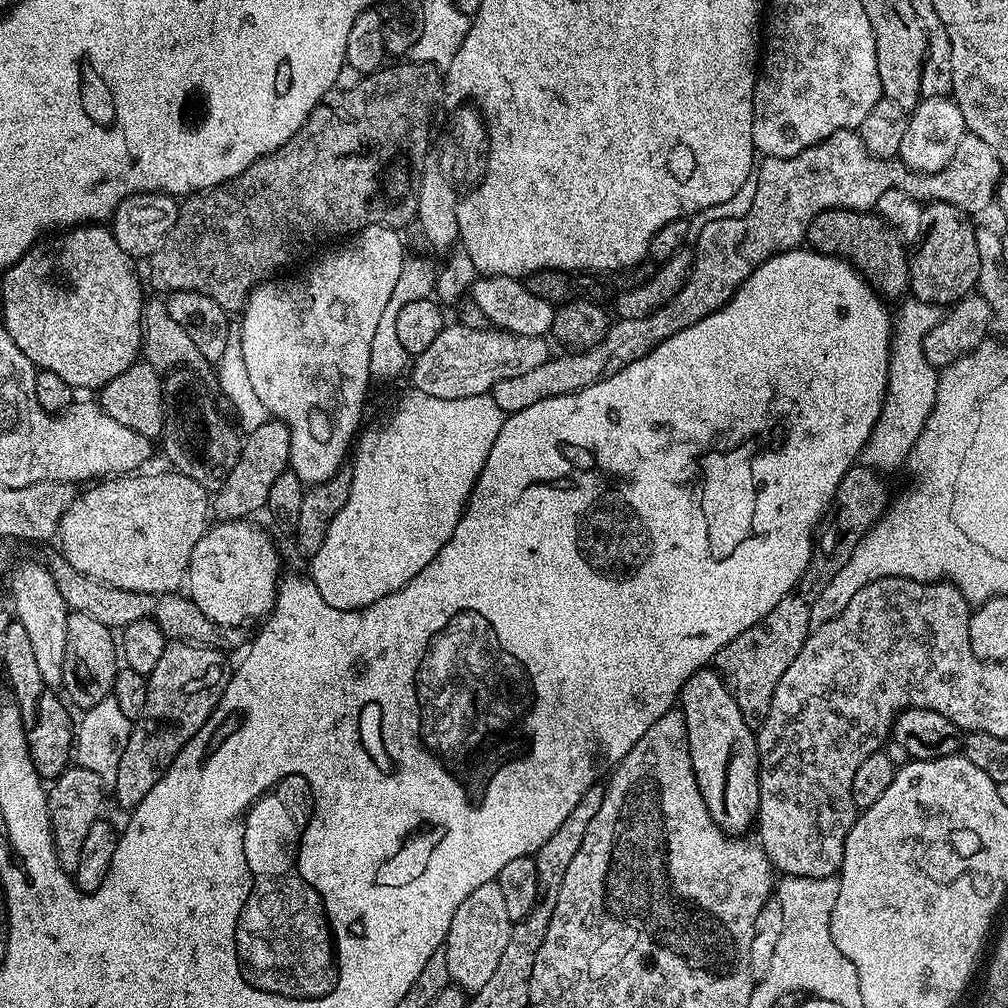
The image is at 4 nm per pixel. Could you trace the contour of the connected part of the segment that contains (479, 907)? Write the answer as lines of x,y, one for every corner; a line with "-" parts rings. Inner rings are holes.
494,882
478,886
478,890
466,897
466,902
462,902
454,913
442,949
450,970
450,981
455,987
471,994
486,986
486,981
494,975
494,969
502,958
502,950
506,950
506,942
510,942
513,923
510,914
506,914
502,890
498,890

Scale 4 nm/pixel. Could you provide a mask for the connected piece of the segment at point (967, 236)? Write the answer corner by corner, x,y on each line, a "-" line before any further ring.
932,202
924,208
922,214
922,233
913,251
908,257
910,270
910,292
922,302
937,306
951,306
963,300
976,288
978,282
978,242
976,228
971,224
969,213
958,206
946,202

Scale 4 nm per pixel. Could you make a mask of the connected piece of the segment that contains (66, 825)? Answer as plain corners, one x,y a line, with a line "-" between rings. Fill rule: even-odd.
69,766
51,781
47,789
52,845
58,862
69,874
75,873
78,858
82,854
82,841
86,839
90,826
94,826
94,822
101,819
100,807
104,804
104,788
105,785
98,778
98,774
94,774
94,770

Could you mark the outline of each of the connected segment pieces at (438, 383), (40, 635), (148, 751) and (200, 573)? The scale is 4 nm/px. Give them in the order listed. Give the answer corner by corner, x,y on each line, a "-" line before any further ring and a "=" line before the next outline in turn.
452,322
441,330
438,338
434,338
434,342
430,342
430,346
426,346
426,350
422,350
422,354
418,354
411,361
411,387
415,391
430,394
434,398
453,400
454,398
482,396
491,393
492,387
498,382
502,382
502,378
518,378
518,374
527,374
530,370
542,366
542,362
546,362
550,358
547,343
549,344
549,341
542,336
519,336
513,332
493,330
491,327
470,330
470,326
=
28,564
25,568
17,567
12,576
12,604
16,607
15,619
22,622
26,635
30,637
30,647
34,653
38,674
50,690
56,690
64,683
64,663
66,662
66,622
70,609
58,594
51,571
40,564
=
168,642
162,650
154,670
146,676
148,689
146,690
146,706
142,706
142,714
132,725
132,733
126,742
126,750
122,750
122,758
118,758
118,770
110,788
116,791
116,800
125,810
131,810
150,794
154,782
166,774
166,770
178,758
182,746
202,730
206,718
218,706
220,695
226,690
230,675
229,657
218,648
204,648
201,644
187,642
=
232,520
215,523
205,532
191,552
188,563
186,590
202,614
219,625
243,627
246,622
261,619
271,611
276,601
276,590
282,574
280,558
271,538
250,520

